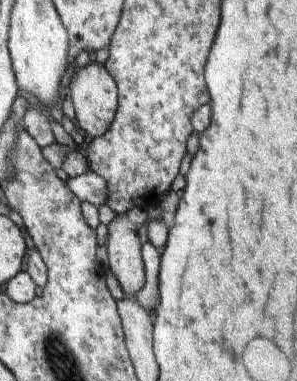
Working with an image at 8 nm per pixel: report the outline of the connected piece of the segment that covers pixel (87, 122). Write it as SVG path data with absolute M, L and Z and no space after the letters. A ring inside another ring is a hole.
M94 61L79 68L72 76L68 89L71 90L77 124L89 134L89 138L103 136L109 130L118 107L118 88L104 64Z

